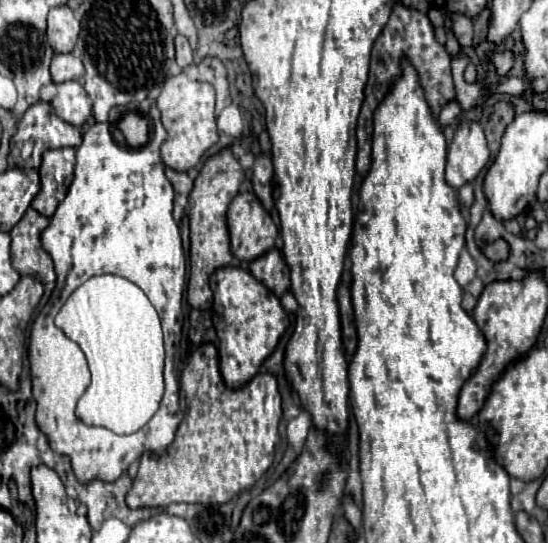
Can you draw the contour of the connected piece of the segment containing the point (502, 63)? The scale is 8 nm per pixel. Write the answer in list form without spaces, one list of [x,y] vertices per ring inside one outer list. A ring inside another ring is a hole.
[[[511,50],[495,52],[495,54],[491,56],[491,62],[493,62],[497,74],[499,74],[499,76],[505,76],[505,74],[511,70],[511,66],[513,66],[513,52],[511,52]]]

